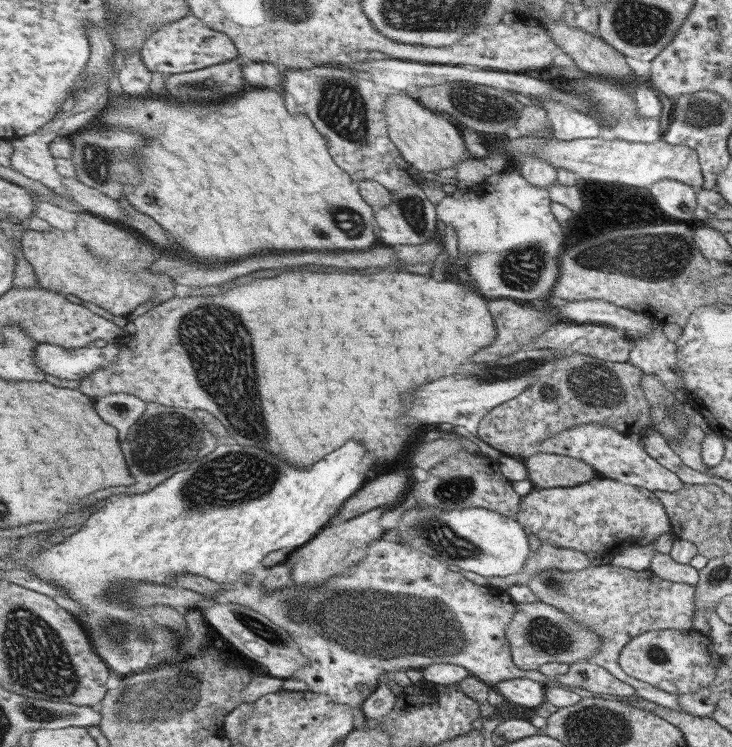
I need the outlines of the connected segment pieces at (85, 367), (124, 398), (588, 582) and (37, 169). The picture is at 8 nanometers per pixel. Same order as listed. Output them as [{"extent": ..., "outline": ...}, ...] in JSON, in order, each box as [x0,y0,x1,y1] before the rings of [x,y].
[{"extent":[37,344,125,380],"outline":[[[41,344],[37,350],[39,366],[47,372],[51,380],[83,380],[103,368],[105,364],[111,364],[119,358],[119,352],[125,352],[123,348],[117,348],[115,344],[97,348],[81,348],[81,350],[63,350],[53,344]]]},{"extent":[95,392,149,440],"outline":[[[127,392],[97,396],[95,402],[97,402],[97,412],[101,412],[101,416],[121,432],[121,440],[127,438],[129,430],[145,416],[149,408],[149,402]]]},{"extent":[525,562,697,712],"outline":[[[595,562],[589,568],[579,572],[561,572],[561,570],[543,570],[537,572],[525,584],[537,602],[553,606],[557,612],[565,614],[577,626],[585,626],[593,636],[599,636],[597,652],[589,654],[585,662],[605,668],[623,684],[629,684],[639,698],[659,704],[661,708],[671,708],[675,712],[685,712],[679,706],[679,696],[673,692],[661,692],[649,684],[643,684],[627,676],[617,664],[621,648],[629,644],[633,636],[641,636],[649,630],[691,630],[697,618],[695,608],[695,588],[679,582],[665,582],[653,576],[649,570],[633,572],[629,568],[615,568],[609,562]]]},{"extent":[11,128,67,196],"outline":[[[41,128],[35,134],[11,140],[15,148],[11,156],[11,164],[13,164],[11,168],[21,172],[27,178],[39,180],[43,186],[51,188],[53,192],[67,196],[63,176],[59,176],[59,170],[55,164],[57,160],[51,156],[49,146],[47,146],[51,142],[51,136],[45,136],[43,132],[47,134],[47,130]]]}]

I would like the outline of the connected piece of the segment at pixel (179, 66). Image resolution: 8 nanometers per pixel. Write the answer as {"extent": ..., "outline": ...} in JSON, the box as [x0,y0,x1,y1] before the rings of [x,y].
{"extent":[141,14,241,76],"outline":[[[189,14],[187,18],[183,18],[179,22],[163,24],[161,28],[157,28],[151,36],[147,36],[147,42],[141,50],[141,54],[143,54],[145,66],[151,72],[161,72],[167,76],[195,72],[195,70],[203,70],[209,66],[217,66],[217,64],[241,58],[241,52],[229,34],[209,28],[201,18],[197,18],[193,14]]]}

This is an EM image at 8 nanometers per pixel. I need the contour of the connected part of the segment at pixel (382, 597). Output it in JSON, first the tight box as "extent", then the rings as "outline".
{"extent":[223,540,551,730],"outline":[[[371,540],[367,542],[367,550],[363,560],[343,570],[343,574],[327,578],[321,584],[289,584],[285,588],[265,588],[265,580],[261,576],[249,576],[239,580],[237,584],[223,584],[223,598],[241,606],[247,606],[261,616],[279,624],[279,628],[287,628],[293,642],[303,650],[309,664],[297,670],[291,680],[299,680],[309,686],[309,692],[319,696],[329,696],[333,704],[347,706],[353,716],[355,730],[365,728],[365,714],[361,704],[365,702],[365,694],[361,688],[375,690],[381,680],[405,670],[423,670],[435,662],[449,662],[463,666],[469,676],[475,676],[479,682],[487,686],[501,684],[503,680],[531,680],[537,684],[549,684],[551,680],[539,672],[525,672],[521,666],[513,662],[511,646],[507,642],[507,624],[515,616],[515,608],[505,590],[491,586],[477,586],[465,580],[459,572],[447,570],[447,564],[441,560],[433,560],[409,546],[397,544],[395,540]]]}

